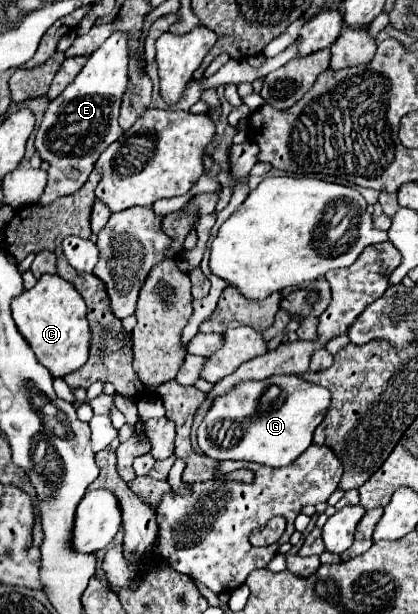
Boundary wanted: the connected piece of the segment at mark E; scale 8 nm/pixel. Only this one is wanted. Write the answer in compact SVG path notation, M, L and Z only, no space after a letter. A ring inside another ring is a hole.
M114 32L92 56L88 56L86 66L74 82L48 104L34 138L40 160L48 162L48 184L40 204L78 192L88 180L100 154L124 134L118 126L118 110L126 92L126 58L128 38L122 32Z

